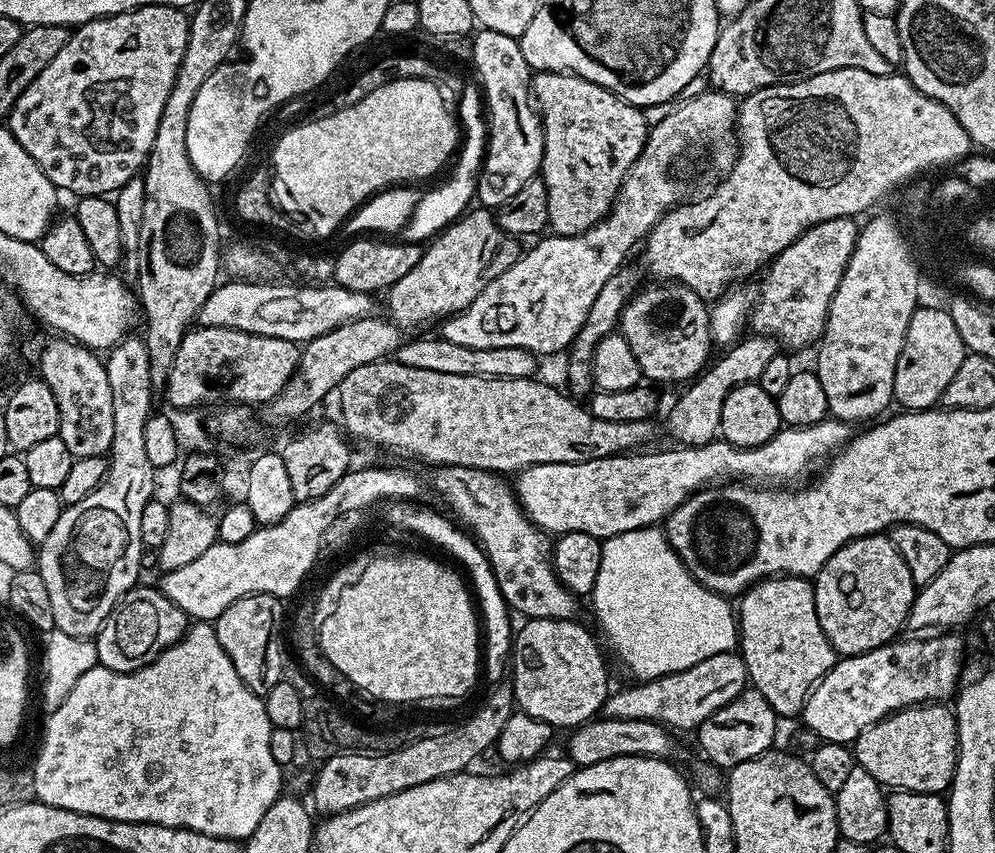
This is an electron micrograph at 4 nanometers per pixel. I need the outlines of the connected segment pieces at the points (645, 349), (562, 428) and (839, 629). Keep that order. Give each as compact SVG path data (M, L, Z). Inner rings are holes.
M682 283L653 285L653 288L641 287L629 300L620 316L618 331L630 342L630 350L634 350L634 358L638 358L640 375L645 381L657 385L676 384L679 380L691 382L708 367L713 355L709 305Z
M385 358L358 366L358 370L346 374L338 389L339 419L353 441L361 440L364 444L373 444L388 452L401 452L404 456L417 456L431 466L466 466L497 474L519 474L523 468L535 464L577 464L628 454L643 449L647 445L644 443L656 432L652 420L602 422L602 418L594 418L583 403L575 404L571 395L565 395L543 384L540 378L503 380L489 376L438 374L438 370L414 370L414 366L402 366L395 358Z
M884 534L863 536L838 549L830 562L826 562L826 566L822 566L822 570L816 573L814 606L830 646L841 657L857 656L880 648L883 644L893 643L901 635L917 591L916 583L910 578L910 570L906 570L906 562L902 562L902 554L898 554L892 539Z

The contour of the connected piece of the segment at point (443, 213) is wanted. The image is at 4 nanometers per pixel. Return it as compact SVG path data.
M472 82L472 84L468 84L463 88L456 110L463 133L464 130L466 132L465 138L463 135L462 145L457 155L457 158L459 157L458 164L448 183L428 193L425 191L421 195L415 210L402 231L403 237L411 243L426 242L435 237L453 221L459 219L471 205L470 200L475 199L476 184L479 180L479 170L483 165L483 155L487 143L487 125L483 116L482 92L477 83Z

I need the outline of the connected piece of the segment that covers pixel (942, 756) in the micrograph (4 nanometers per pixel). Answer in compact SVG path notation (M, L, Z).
M940 702L909 706L864 729L854 742L858 767L888 790L947 793L956 769L958 734L955 711L944 707Z

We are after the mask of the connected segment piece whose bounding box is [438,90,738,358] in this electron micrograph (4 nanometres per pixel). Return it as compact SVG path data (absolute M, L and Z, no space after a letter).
M707 90L692 100L677 103L671 112L650 128L642 154L630 166L612 209L605 219L577 236L545 235L532 249L525 251L466 310L455 312L439 325L439 335L454 346L470 346L470 350L494 350L498 346L518 346L518 350L535 352L537 357L552 356L568 350L590 313L590 306L601 293L606 280L629 259L628 251L636 240L643 241L652 227L677 204L690 204L708 195L727 176L738 155L738 136L734 131L738 104L726 92Z

